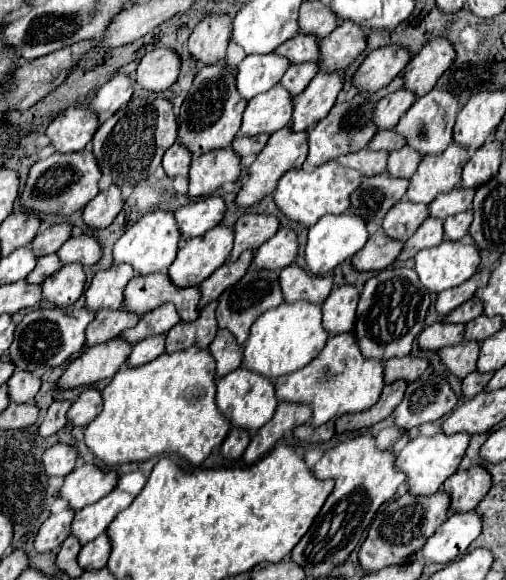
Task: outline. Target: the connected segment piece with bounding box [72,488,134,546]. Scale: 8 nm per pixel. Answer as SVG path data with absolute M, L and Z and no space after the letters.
M114 488L110 494L106 494L102 500L98 500L92 506L86 506L76 512L72 520L72 536L78 538L78 542L84 546L98 538L102 532L106 532L108 524L132 504L134 496L128 492L122 492Z

